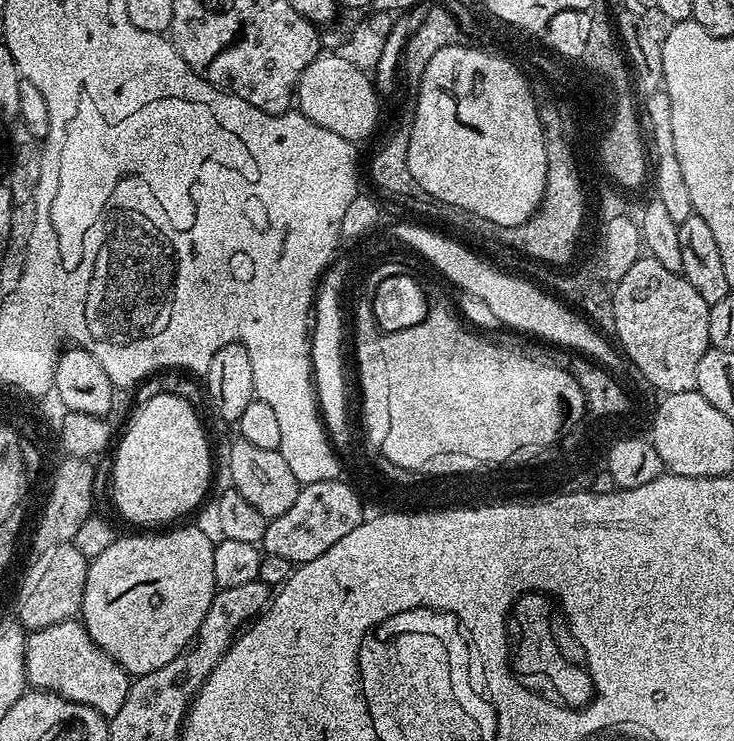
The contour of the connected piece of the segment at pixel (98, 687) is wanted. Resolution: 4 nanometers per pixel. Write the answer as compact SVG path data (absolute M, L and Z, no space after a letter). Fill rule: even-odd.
M76 618L28 632L24 642L24 669L33 689L53 692L70 702L90 706L105 718L118 714L122 702L126 702L130 683L128 673L92 641L83 623Z

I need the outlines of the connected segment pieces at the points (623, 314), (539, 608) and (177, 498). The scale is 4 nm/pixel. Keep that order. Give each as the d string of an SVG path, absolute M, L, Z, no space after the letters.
M644 254L626 270L612 293L614 336L624 347L631 367L637 368L660 394L690 392L698 378L698 362L710 347L710 305L686 277L666 270Z
M525 592L514 605L514 628L520 631L520 647L516 650L514 668L517 673L541 676L557 692L559 703L579 710L591 702L594 689L582 649L566 631L566 621L553 597L542 592Z
M158 394L158 398L150 398L139 405L140 409L128 420L128 429L124 432L124 437L115 445L116 461L112 464L112 500L116 503L116 508L132 524L160 524L156 526L168 526L179 516L187 514L191 508L196 508L200 504L200 499L208 492L208 479L212 476L212 452L208 449L208 436L204 433L204 428L200 425L200 416L196 413L197 405L191 400L184 400L181 396L174 394Z

